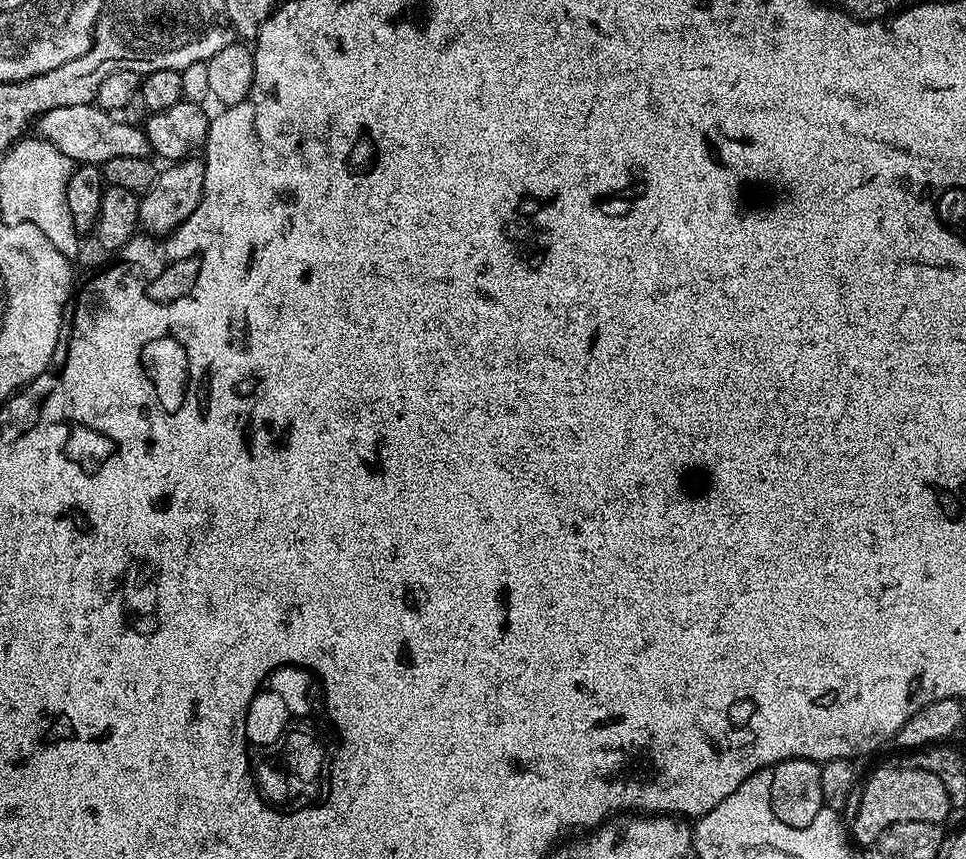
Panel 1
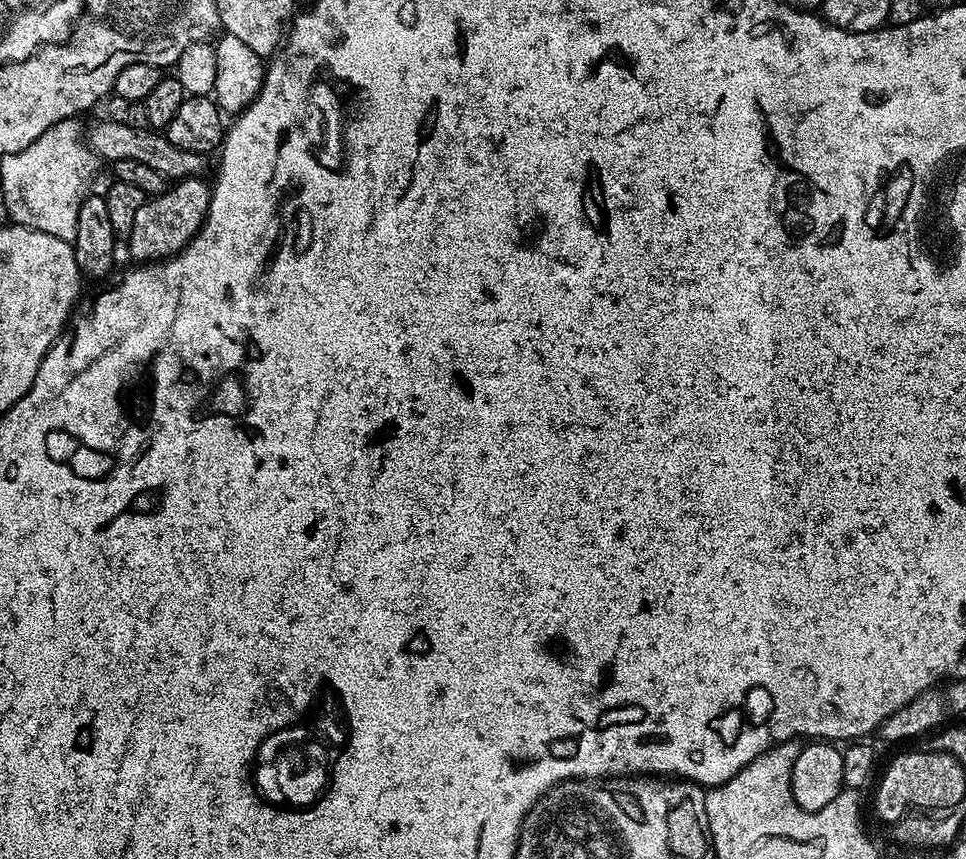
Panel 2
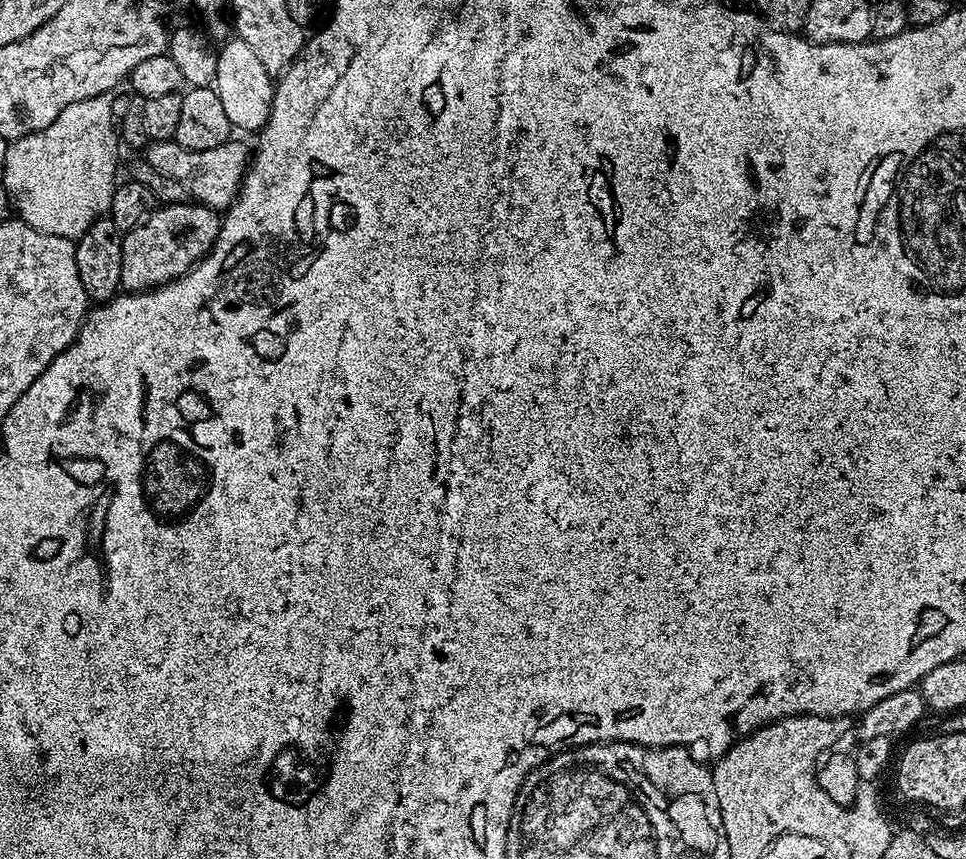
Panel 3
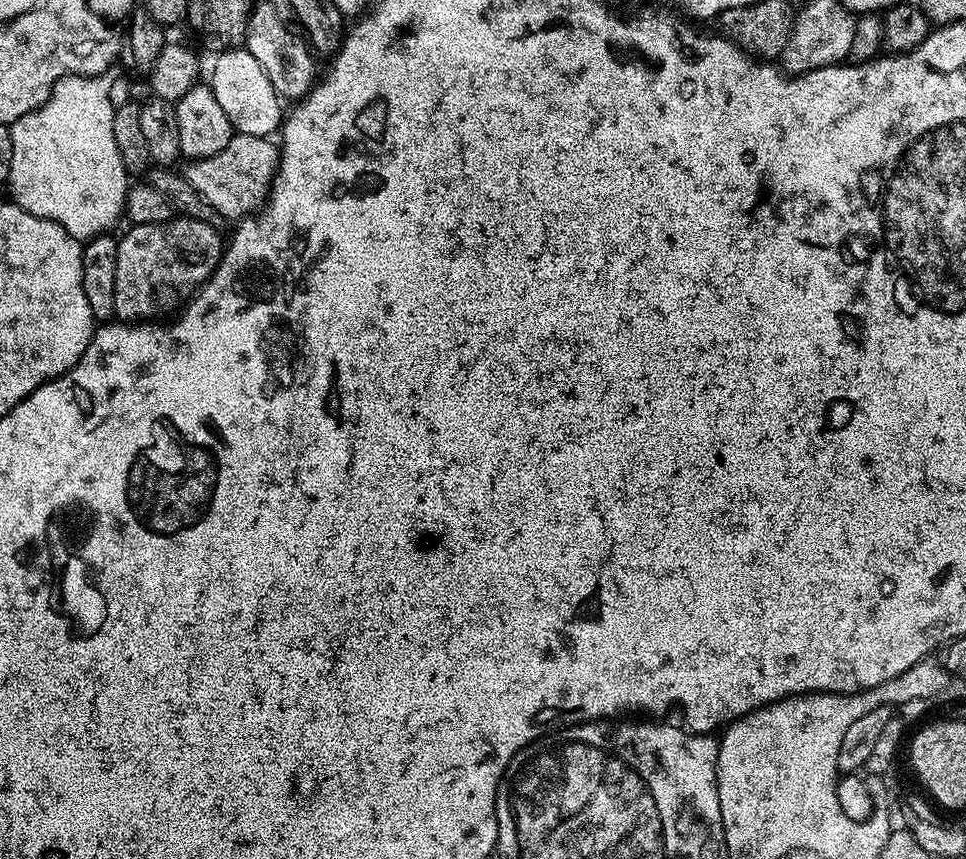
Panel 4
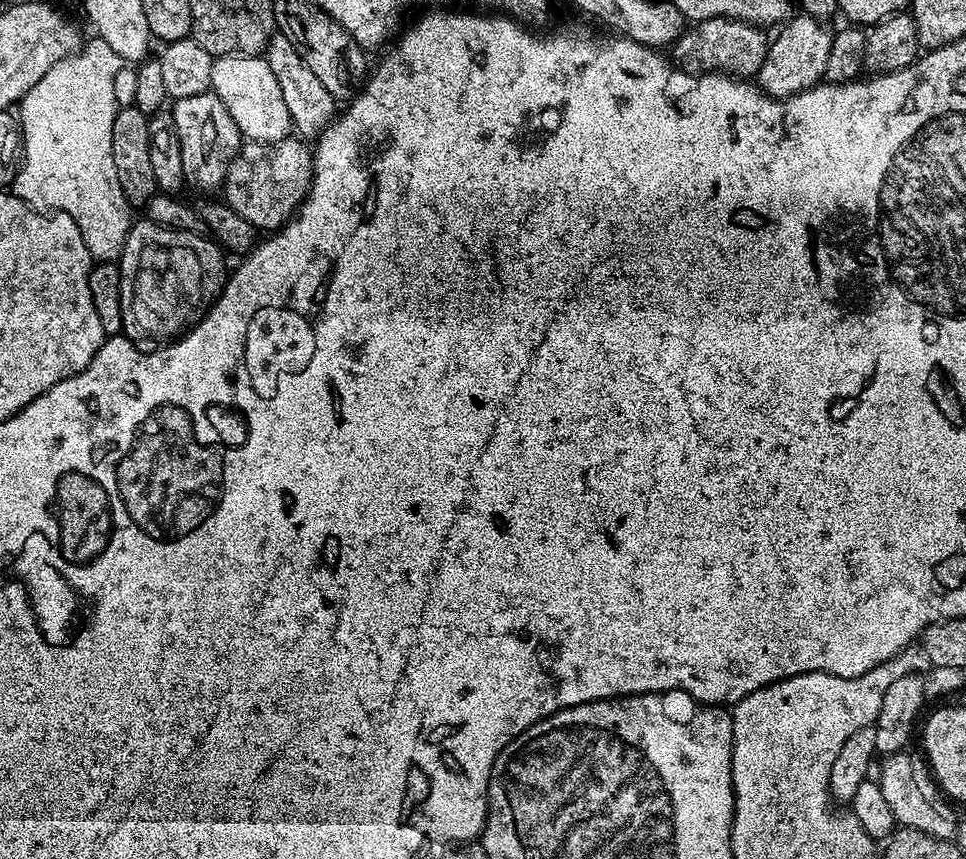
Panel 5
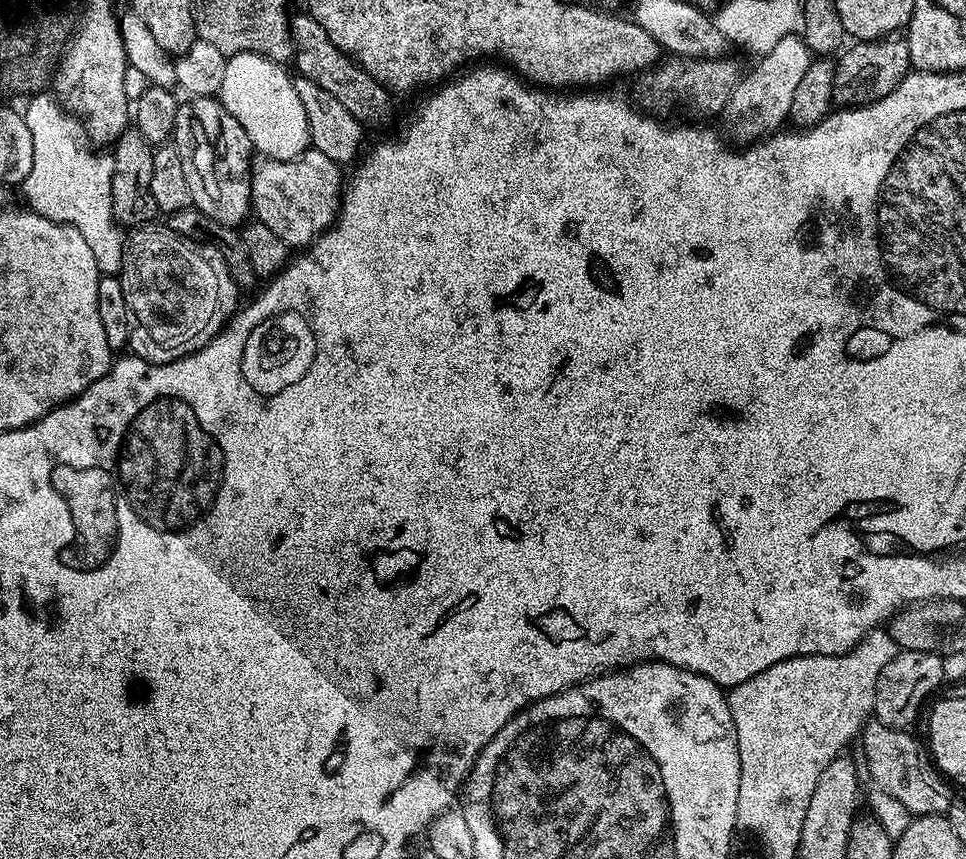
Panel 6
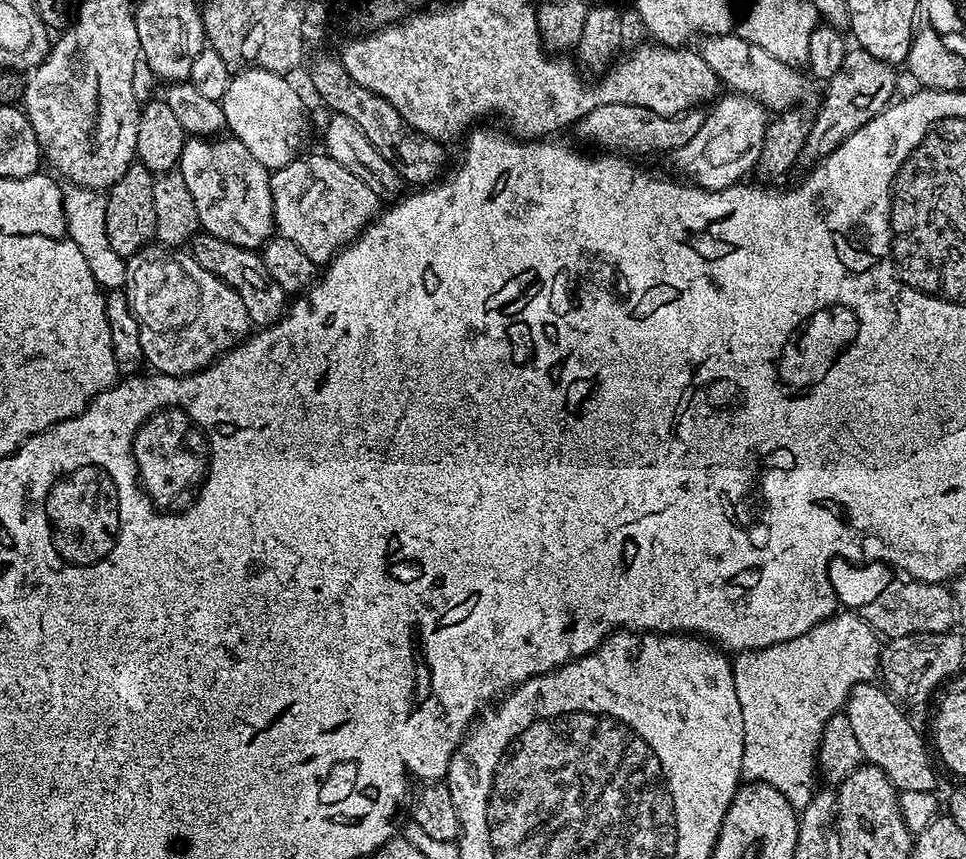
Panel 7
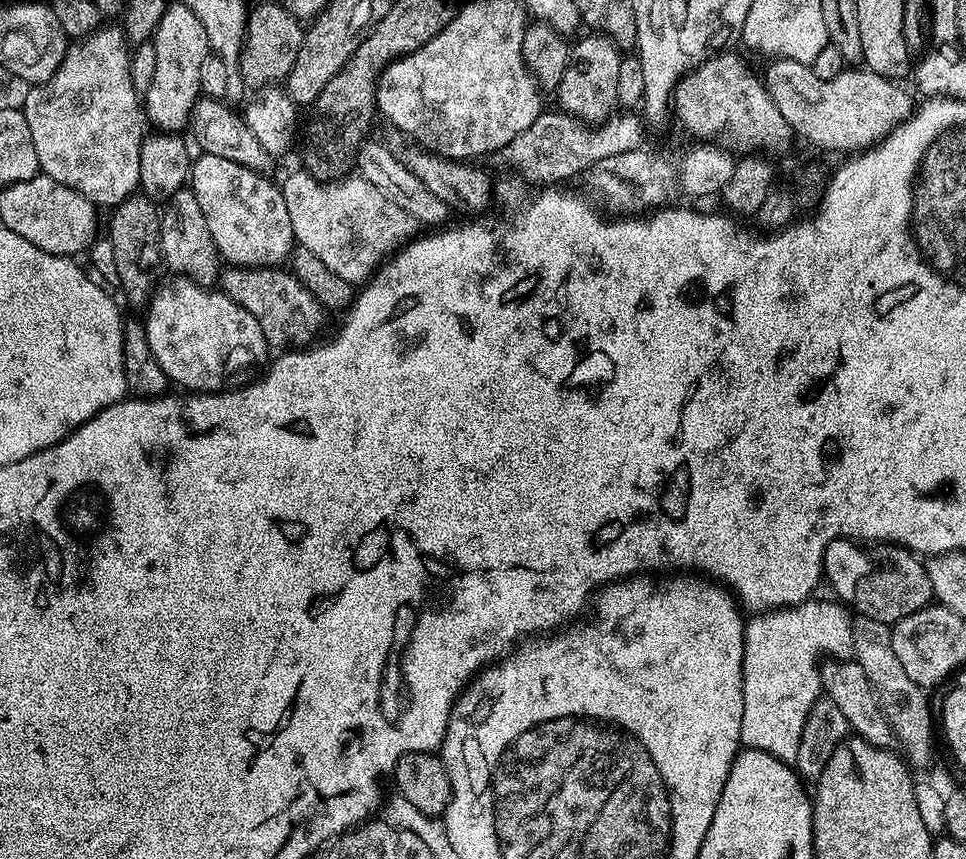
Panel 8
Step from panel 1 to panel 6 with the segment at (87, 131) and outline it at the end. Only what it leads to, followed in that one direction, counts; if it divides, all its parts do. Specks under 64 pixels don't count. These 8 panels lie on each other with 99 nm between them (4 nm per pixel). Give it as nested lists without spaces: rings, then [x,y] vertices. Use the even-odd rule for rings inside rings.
[[[315,150],[303,152],[297,160],[269,160],[267,158],[256,158],[252,160],[252,212],[255,219],[261,224],[270,226],[270,230],[274,230],[274,234],[278,234],[278,238],[282,238],[282,242],[286,242],[289,249],[300,250],[312,243],[318,236],[324,235],[333,224],[336,223],[336,218],[340,210],[340,202],[342,199],[342,180],[340,184],[341,165],[332,161],[324,153]]]

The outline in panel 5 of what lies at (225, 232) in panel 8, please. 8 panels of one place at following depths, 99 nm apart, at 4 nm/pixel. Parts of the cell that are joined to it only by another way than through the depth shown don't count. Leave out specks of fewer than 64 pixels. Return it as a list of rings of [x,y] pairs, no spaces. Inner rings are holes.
[[[209,90],[202,94],[194,94],[194,98],[182,98],[175,101],[170,111],[178,126],[178,138],[182,142],[182,170],[185,181],[189,185],[197,184],[200,188],[219,189],[228,177],[228,167],[242,147],[242,137],[234,118],[230,118],[230,110],[226,110],[222,98],[218,98],[215,92]]]

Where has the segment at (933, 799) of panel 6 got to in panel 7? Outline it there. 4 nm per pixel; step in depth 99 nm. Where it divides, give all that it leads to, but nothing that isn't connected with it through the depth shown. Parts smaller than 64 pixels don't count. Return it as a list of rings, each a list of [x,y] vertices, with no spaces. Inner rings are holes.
[[[855,684],[842,709],[850,720],[855,737],[858,738],[863,759],[884,771],[886,778],[890,778],[892,785],[900,792],[933,791],[936,788],[936,772],[928,761],[929,745],[928,748],[924,745],[924,740],[920,737],[919,730],[912,725],[911,718],[899,708],[901,705],[877,684]]]

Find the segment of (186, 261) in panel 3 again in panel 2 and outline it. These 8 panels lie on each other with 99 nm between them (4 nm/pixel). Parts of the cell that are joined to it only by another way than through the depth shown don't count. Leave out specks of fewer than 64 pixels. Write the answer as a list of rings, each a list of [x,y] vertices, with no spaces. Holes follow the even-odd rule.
[[[188,176],[184,180],[169,183],[163,192],[156,196],[145,199],[142,206],[138,206],[138,212],[134,214],[134,226],[126,237],[128,252],[136,262],[160,262],[169,256],[174,256],[187,246],[200,225],[204,223],[204,215],[208,212],[208,198],[210,195],[209,185],[203,184],[203,179]]]

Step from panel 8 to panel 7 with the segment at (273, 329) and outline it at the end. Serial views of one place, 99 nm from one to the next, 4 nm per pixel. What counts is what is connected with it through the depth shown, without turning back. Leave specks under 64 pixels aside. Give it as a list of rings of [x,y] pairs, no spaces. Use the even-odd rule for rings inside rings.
[[[203,230],[196,233],[190,241],[191,259],[198,262],[210,274],[222,278],[226,286],[230,286],[242,298],[242,306],[246,306],[249,321],[256,326],[275,324],[286,311],[286,294],[274,278],[270,278],[270,270],[266,270],[264,257],[259,251],[251,248],[239,248],[234,242],[222,242],[222,238],[214,238]]]

